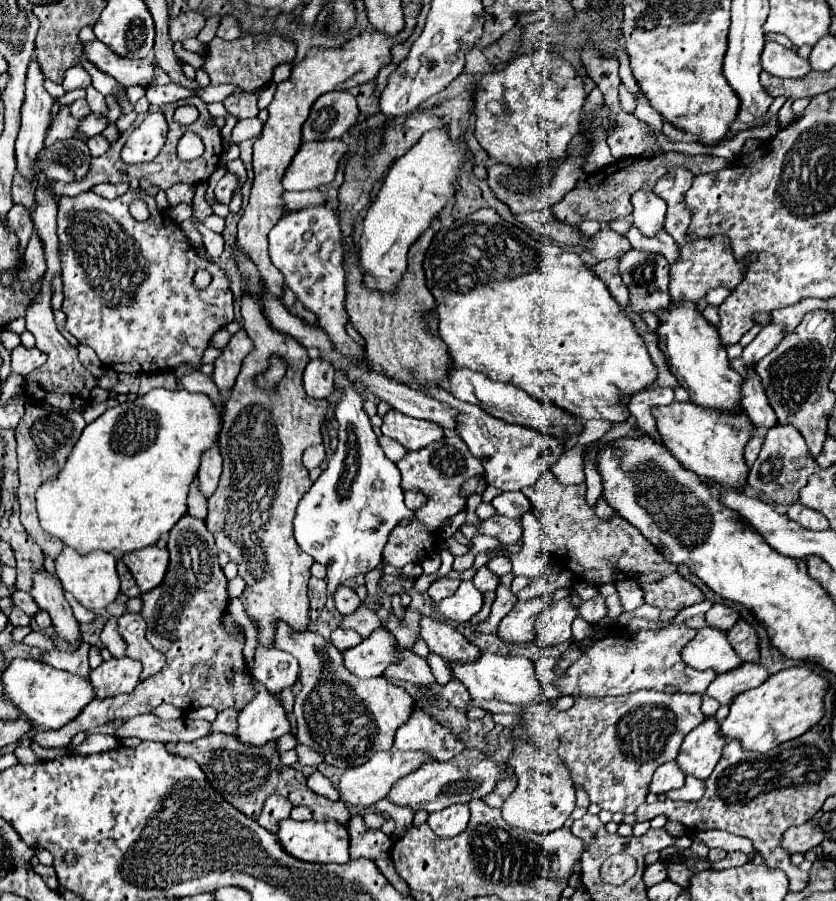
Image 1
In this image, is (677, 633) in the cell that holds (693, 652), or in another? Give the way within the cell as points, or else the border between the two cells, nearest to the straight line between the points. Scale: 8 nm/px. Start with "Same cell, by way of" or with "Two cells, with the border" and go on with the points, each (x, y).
Two cells, with the border (696, 631), (695, 637), (681, 650), (683, 662), (686, 662), (689, 666), (692, 666), (697, 670), (713, 669), (717, 673)

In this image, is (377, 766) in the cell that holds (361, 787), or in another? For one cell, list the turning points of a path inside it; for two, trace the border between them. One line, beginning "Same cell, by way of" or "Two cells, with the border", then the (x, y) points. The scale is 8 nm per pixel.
Same cell, by way of (377, 779)

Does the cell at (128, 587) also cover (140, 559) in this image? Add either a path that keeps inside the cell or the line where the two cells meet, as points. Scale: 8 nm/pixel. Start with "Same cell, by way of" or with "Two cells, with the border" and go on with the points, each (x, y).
Two cells, with the border (121, 557), (123, 559), (123, 562), (127, 565), (127, 568), (131, 571), (133, 578), (135, 578), (137, 586), (140, 590), (140, 595)

